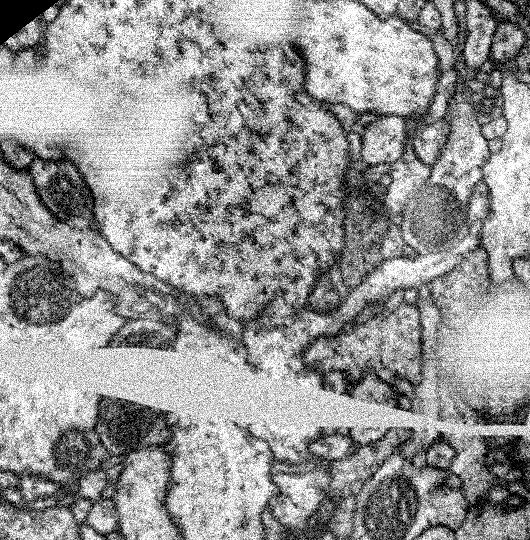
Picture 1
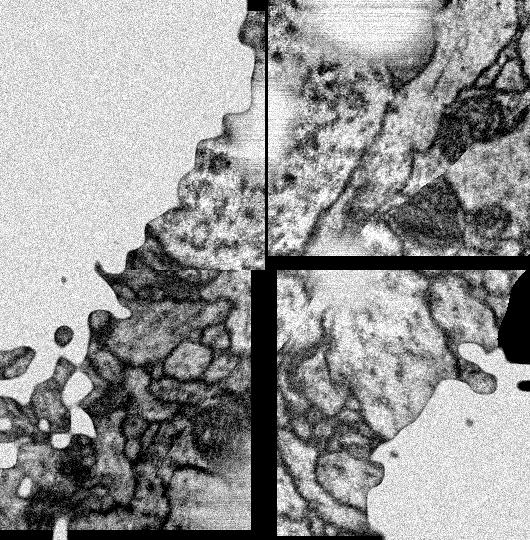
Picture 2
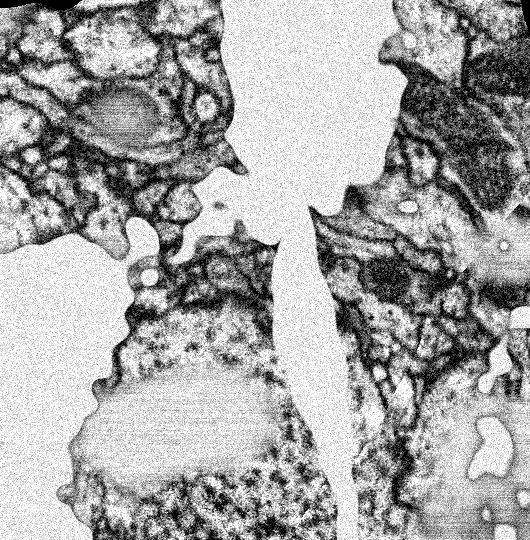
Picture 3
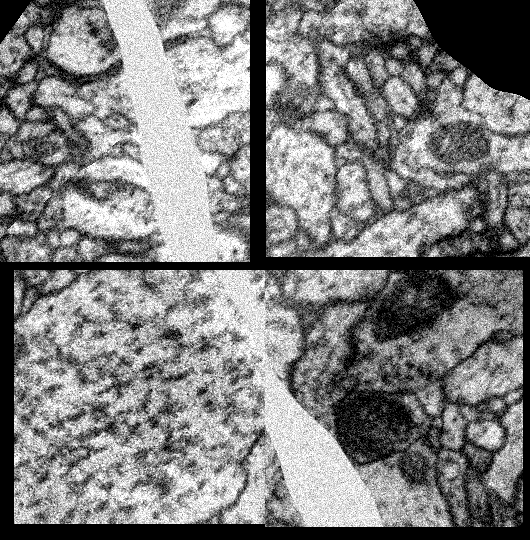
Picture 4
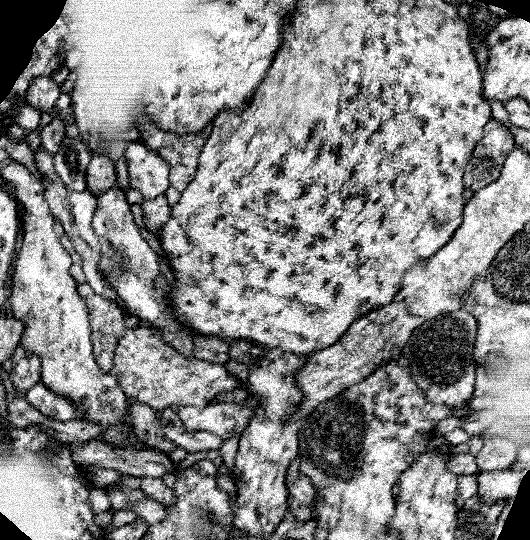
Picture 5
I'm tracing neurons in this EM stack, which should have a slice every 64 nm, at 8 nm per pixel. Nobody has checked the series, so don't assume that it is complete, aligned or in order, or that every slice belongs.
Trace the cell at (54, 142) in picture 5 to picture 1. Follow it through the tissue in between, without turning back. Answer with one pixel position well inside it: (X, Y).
(496, 128)

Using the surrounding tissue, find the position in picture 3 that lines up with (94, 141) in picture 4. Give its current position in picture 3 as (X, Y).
(440, 287)

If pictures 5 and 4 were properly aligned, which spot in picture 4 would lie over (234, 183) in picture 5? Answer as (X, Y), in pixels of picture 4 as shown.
(83, 331)

